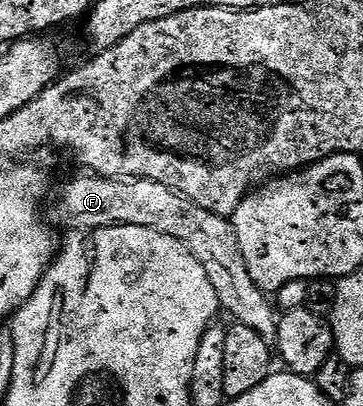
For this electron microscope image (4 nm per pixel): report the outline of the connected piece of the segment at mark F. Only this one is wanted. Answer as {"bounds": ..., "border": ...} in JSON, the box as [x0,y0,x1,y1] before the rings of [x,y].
{"bounds":[46,176,278,344],"border":[[[84,176],[88,178],[72,178],[54,197],[47,203],[46,206],[46,221],[49,226],[68,230],[64,232],[91,232],[98,228],[110,228],[111,226],[137,226],[138,228],[154,228],[154,232],[162,232],[162,236],[170,236],[174,240],[178,240],[178,244],[182,244],[190,252],[190,256],[194,256],[194,260],[198,260],[198,264],[202,264],[202,272],[206,272],[206,276],[210,279],[210,285],[214,288],[214,292],[218,296],[218,304],[221,311],[226,315],[229,314],[233,319],[231,320],[235,325],[245,326],[250,328],[262,338],[262,340],[269,344],[276,341],[276,323],[278,321],[277,315],[272,315],[274,311],[273,303],[270,301],[269,295],[258,288],[258,284],[254,284],[254,280],[250,280],[250,272],[246,268],[246,260],[242,260],[242,248],[238,248],[238,236],[234,232],[231,221],[222,216],[218,216],[214,212],[206,212],[206,208],[198,208],[198,204],[194,204],[186,196],[182,196],[178,192],[174,192],[170,188],[166,188],[166,184],[158,184],[154,180],[138,180],[133,178],[129,181],[123,182],[117,178],[97,178],[95,176]]]}

